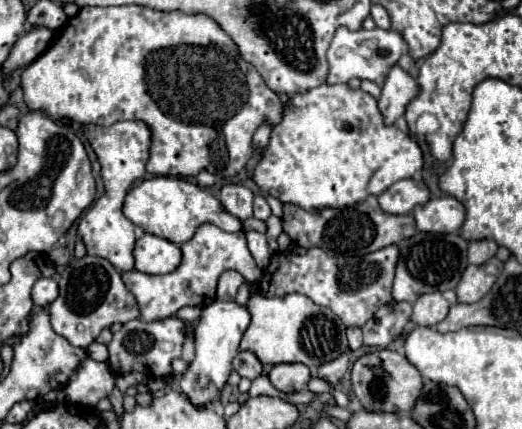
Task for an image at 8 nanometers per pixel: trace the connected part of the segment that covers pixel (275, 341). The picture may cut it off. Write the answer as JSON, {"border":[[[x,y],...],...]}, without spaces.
{"border":[[[255,294],[249,298],[249,312],[251,324],[243,334],[241,350],[253,352],[263,364],[301,362],[309,368],[317,368],[349,350],[345,326],[339,322],[339,316],[329,308],[317,306],[303,294],[287,294],[283,298]]]}

